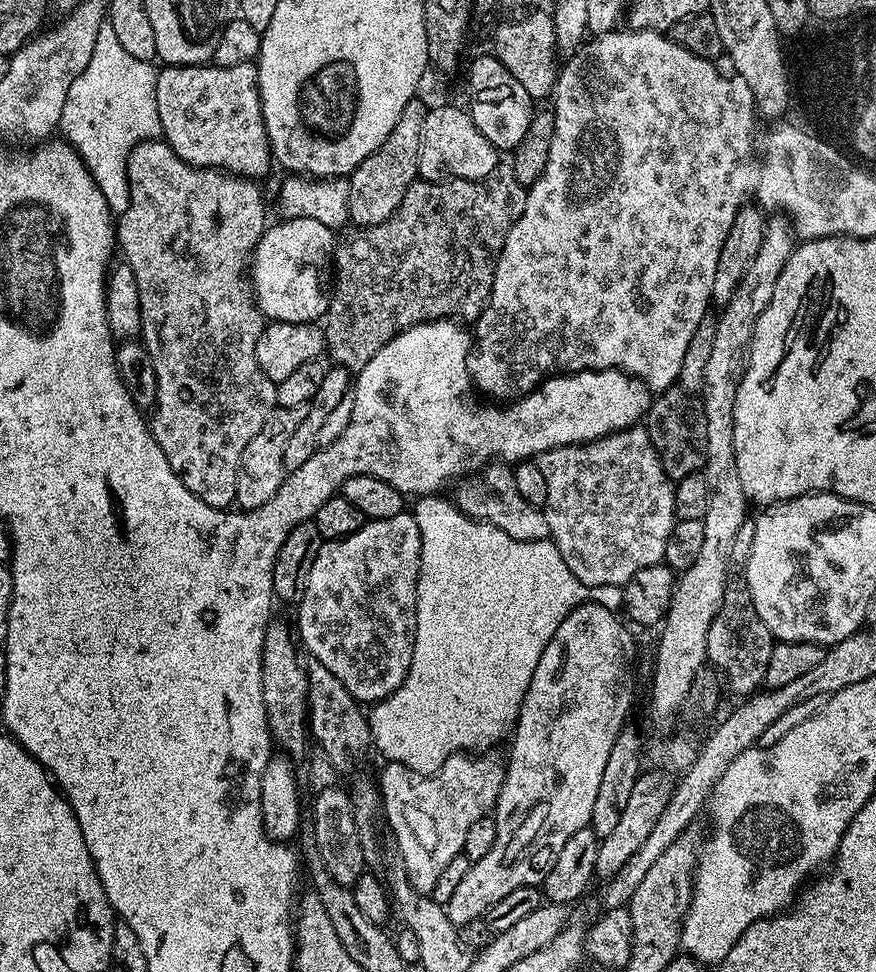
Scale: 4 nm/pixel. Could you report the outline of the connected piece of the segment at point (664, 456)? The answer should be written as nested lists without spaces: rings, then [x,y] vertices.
[[[673,386],[659,393],[648,407],[646,417],[648,437],[662,462],[662,470],[669,480],[675,482],[686,478],[691,472],[699,472],[704,466],[706,454],[706,414],[699,395]]]

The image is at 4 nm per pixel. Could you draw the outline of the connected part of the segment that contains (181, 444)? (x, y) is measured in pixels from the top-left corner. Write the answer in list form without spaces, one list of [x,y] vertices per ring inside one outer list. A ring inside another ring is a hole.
[[[163,139],[144,140],[138,146],[134,146],[134,150],[128,155],[128,205],[124,212],[119,213],[116,225],[116,243],[119,251],[124,251],[124,260],[128,263],[128,268],[132,271],[130,275],[131,283],[138,286],[138,302],[140,303],[140,335],[139,339],[144,340],[144,348],[148,351],[148,360],[152,363],[152,372],[156,375],[156,409],[153,410],[152,416],[150,412],[150,427],[152,436],[158,442],[158,446],[162,446],[162,454],[166,454],[166,462],[170,462],[170,466],[174,470],[174,474],[178,474],[178,478],[186,486],[186,490],[190,490],[198,498],[202,498],[202,502],[206,502],[211,508],[227,509],[236,498],[236,475],[238,474],[238,462],[242,458],[242,450],[246,450],[246,442],[250,442],[250,438],[254,438],[254,434],[258,434],[258,430],[262,430],[262,422],[266,422],[266,418],[272,413],[276,407],[276,386],[277,381],[266,378],[266,374],[262,374],[262,370],[256,361],[256,347],[259,344],[259,338],[264,329],[266,318],[260,312],[260,307],[256,304],[256,297],[252,294],[252,285],[249,283],[249,268],[252,258],[252,252],[256,248],[256,243],[262,238],[266,221],[264,221],[264,200],[260,197],[260,188],[255,179],[245,178],[243,176],[234,176],[230,172],[222,172],[214,168],[196,168],[192,164],[188,164],[182,158],[178,158],[178,154],[174,154],[174,150]]]

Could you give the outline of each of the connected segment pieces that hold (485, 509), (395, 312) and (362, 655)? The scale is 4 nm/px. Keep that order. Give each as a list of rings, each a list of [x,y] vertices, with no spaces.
[[[493,462],[480,469],[479,473],[471,477],[469,484],[455,485],[456,496],[454,503],[460,511],[466,513],[472,520],[480,520],[483,524],[498,526],[510,538],[519,540],[549,539],[548,523],[543,511],[535,508],[522,494],[518,494],[518,486],[514,482],[512,468],[500,462]]]
[[[497,166],[489,174],[487,180],[421,180],[417,178],[406,190],[406,198],[402,198],[398,210],[394,210],[394,214],[389,220],[369,228],[349,227],[343,233],[345,236],[341,240],[339,237],[334,244],[334,280],[336,276],[336,285],[333,288],[331,285],[330,299],[327,301],[327,304],[329,303],[328,313],[325,314],[324,321],[322,321],[327,359],[329,361],[332,359],[333,365],[348,369],[349,373],[359,374],[362,369],[371,365],[374,354],[378,354],[378,350],[382,350],[382,346],[392,343],[392,339],[399,332],[413,328],[415,324],[430,324],[434,320],[451,320],[453,318],[460,322],[476,321],[480,317],[480,311],[488,303],[488,295],[492,289],[496,263],[500,257],[502,246],[506,242],[514,222],[518,222],[518,218],[524,212],[527,197],[528,188],[517,182],[511,167],[508,166]]]
[[[405,510],[394,514],[394,518],[382,518],[381,520],[368,520],[361,528],[354,530],[341,540],[325,540],[321,543],[318,554],[314,558],[314,566],[310,566],[308,581],[304,587],[304,597],[298,605],[300,611],[300,632],[298,628],[298,640],[301,645],[309,648],[311,659],[317,660],[358,702],[371,706],[377,700],[385,700],[406,678],[410,670],[410,662],[414,654],[414,638],[416,637],[416,587],[418,586],[418,574],[420,573],[420,555],[422,554],[422,534],[418,530],[418,522],[413,518],[411,511]]]

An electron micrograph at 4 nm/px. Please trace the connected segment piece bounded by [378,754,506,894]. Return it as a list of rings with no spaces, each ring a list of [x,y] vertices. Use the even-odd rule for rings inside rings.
[[[457,754],[446,758],[444,765],[437,772],[425,774],[415,772],[401,764],[385,763],[380,772],[378,787],[380,789],[380,803],[382,810],[390,810],[390,819],[386,821],[386,828],[390,834],[404,834],[402,842],[404,849],[398,853],[399,863],[408,871],[410,882],[416,889],[425,894],[434,890],[434,882],[442,874],[442,869],[450,858],[461,855],[464,851],[466,834],[478,818],[489,815],[496,807],[496,799],[502,790],[504,781],[505,761],[492,754]]]

